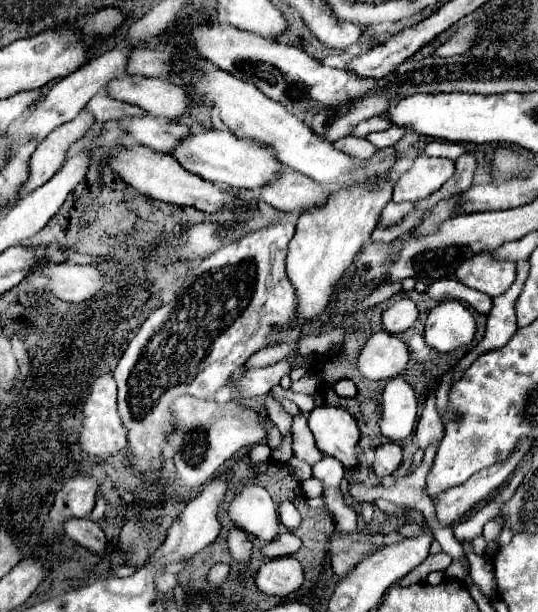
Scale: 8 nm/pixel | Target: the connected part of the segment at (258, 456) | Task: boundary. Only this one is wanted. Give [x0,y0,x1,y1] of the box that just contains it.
[250,442,270,468]

